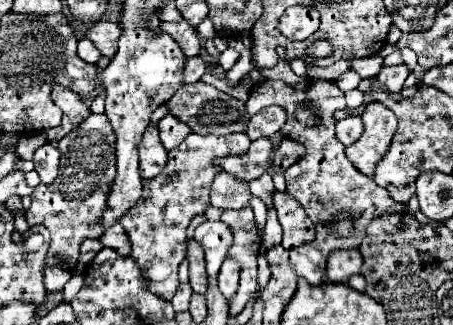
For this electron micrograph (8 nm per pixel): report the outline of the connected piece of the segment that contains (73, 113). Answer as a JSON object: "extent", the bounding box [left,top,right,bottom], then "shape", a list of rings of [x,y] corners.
{"extent":[46,84,90,140],"shape":[[[62,84],[52,86],[52,100],[64,112],[64,116],[60,126],[46,130],[46,136],[48,140],[62,140],[68,132],[72,132],[72,128],[76,128],[76,124],[80,124],[80,120],[84,120],[90,114],[90,110],[86,102],[80,96],[76,96],[76,92],[68,90]]]}

